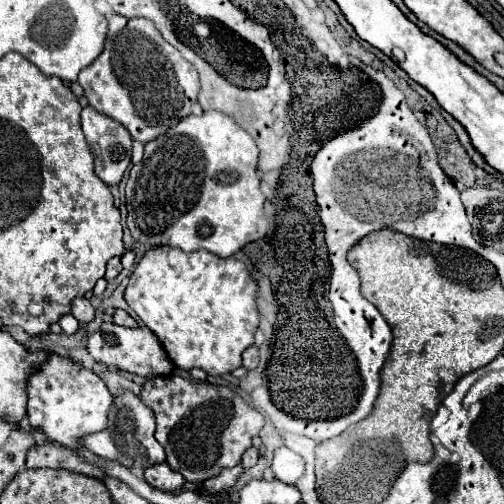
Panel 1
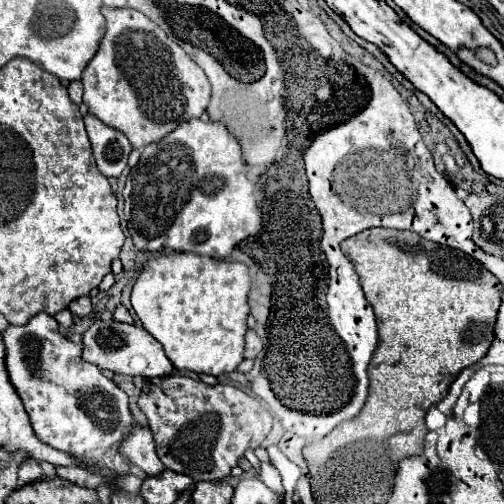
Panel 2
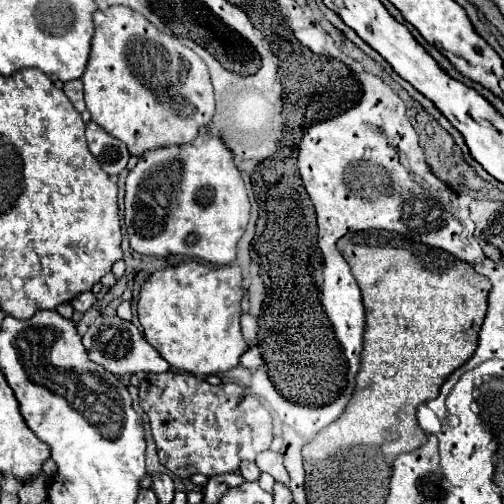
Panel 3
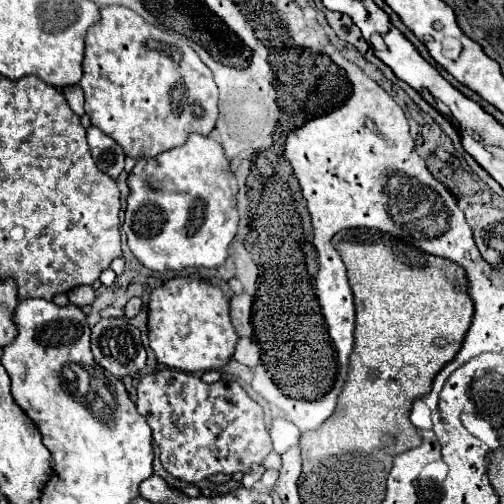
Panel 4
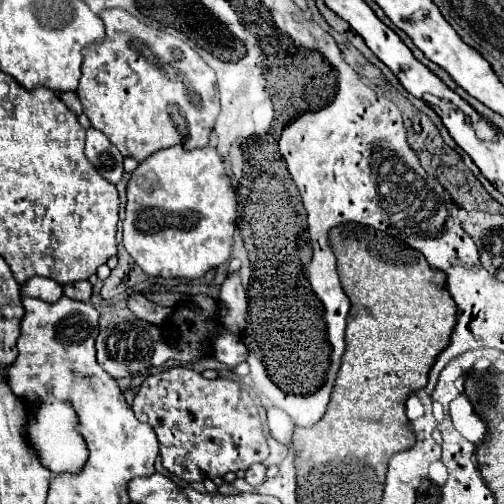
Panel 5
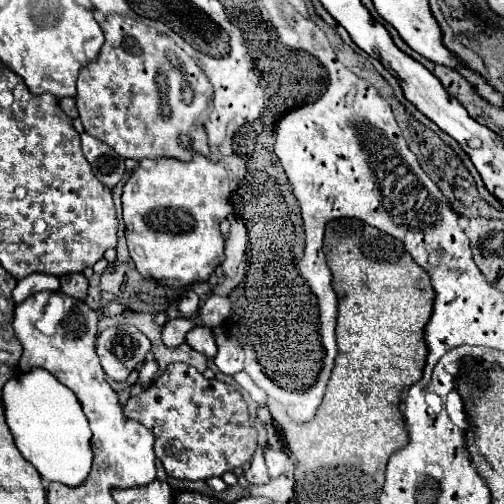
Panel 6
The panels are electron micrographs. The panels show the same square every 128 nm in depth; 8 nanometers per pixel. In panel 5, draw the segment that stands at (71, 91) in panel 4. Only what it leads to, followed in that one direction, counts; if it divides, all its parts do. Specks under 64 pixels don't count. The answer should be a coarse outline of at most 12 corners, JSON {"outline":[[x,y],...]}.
{"outline":[[76,92],[60,94],[64,102],[76,116],[82,114]]}

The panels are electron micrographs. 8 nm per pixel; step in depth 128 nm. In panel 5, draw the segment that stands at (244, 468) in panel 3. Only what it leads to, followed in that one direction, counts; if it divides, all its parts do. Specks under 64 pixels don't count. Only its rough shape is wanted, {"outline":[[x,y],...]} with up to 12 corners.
{"outline":[[252,464],[246,470],[248,484],[258,488],[266,478],[264,464]]}

